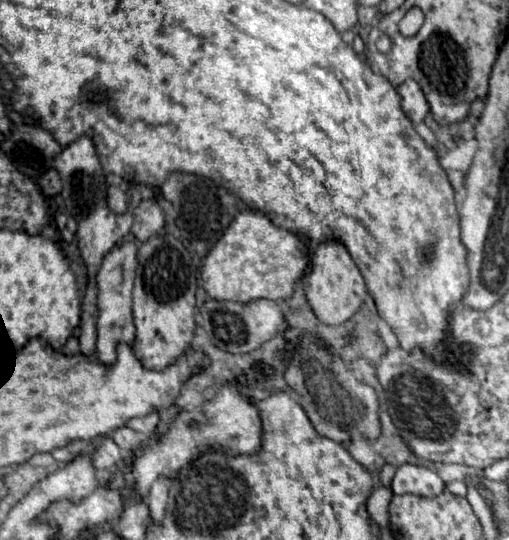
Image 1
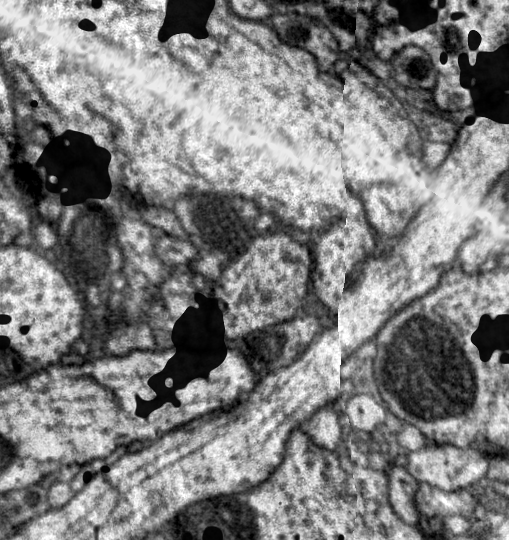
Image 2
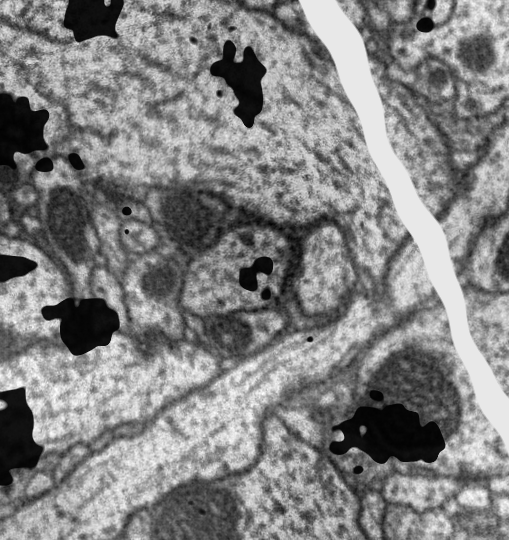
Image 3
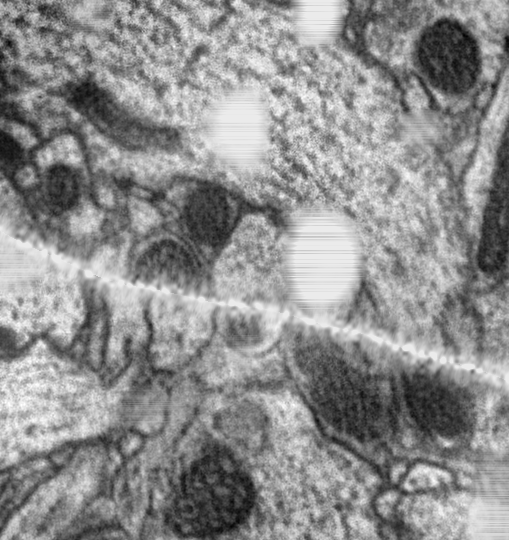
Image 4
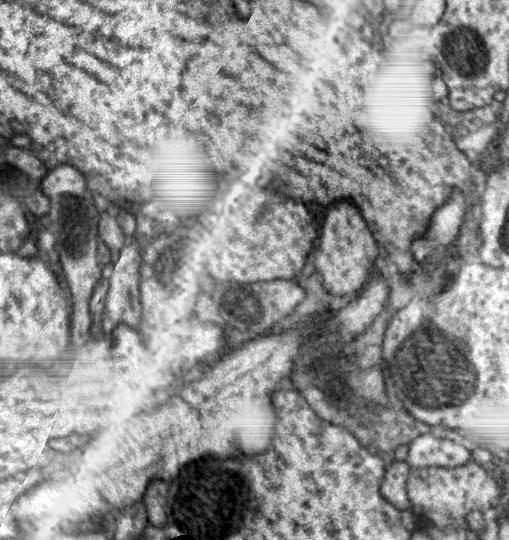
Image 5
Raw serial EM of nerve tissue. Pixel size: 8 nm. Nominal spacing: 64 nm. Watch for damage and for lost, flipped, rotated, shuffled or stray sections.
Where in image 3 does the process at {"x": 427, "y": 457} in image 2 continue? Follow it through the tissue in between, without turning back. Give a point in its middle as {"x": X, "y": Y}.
{"x": 421, "y": 493}

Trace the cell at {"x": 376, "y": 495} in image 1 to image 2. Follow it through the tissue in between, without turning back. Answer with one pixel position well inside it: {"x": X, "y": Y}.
{"x": 403, "y": 485}

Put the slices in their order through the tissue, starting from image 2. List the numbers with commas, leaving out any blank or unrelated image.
2, 3, 5, 1, 4

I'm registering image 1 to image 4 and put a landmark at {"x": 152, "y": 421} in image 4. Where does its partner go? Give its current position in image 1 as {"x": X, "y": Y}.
{"x": 146, "y": 418}

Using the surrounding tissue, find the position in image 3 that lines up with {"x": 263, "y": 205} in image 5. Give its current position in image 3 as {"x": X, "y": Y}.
{"x": 241, "y": 238}

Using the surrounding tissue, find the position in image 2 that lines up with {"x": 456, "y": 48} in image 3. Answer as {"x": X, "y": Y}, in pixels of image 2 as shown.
{"x": 439, "y": 44}

